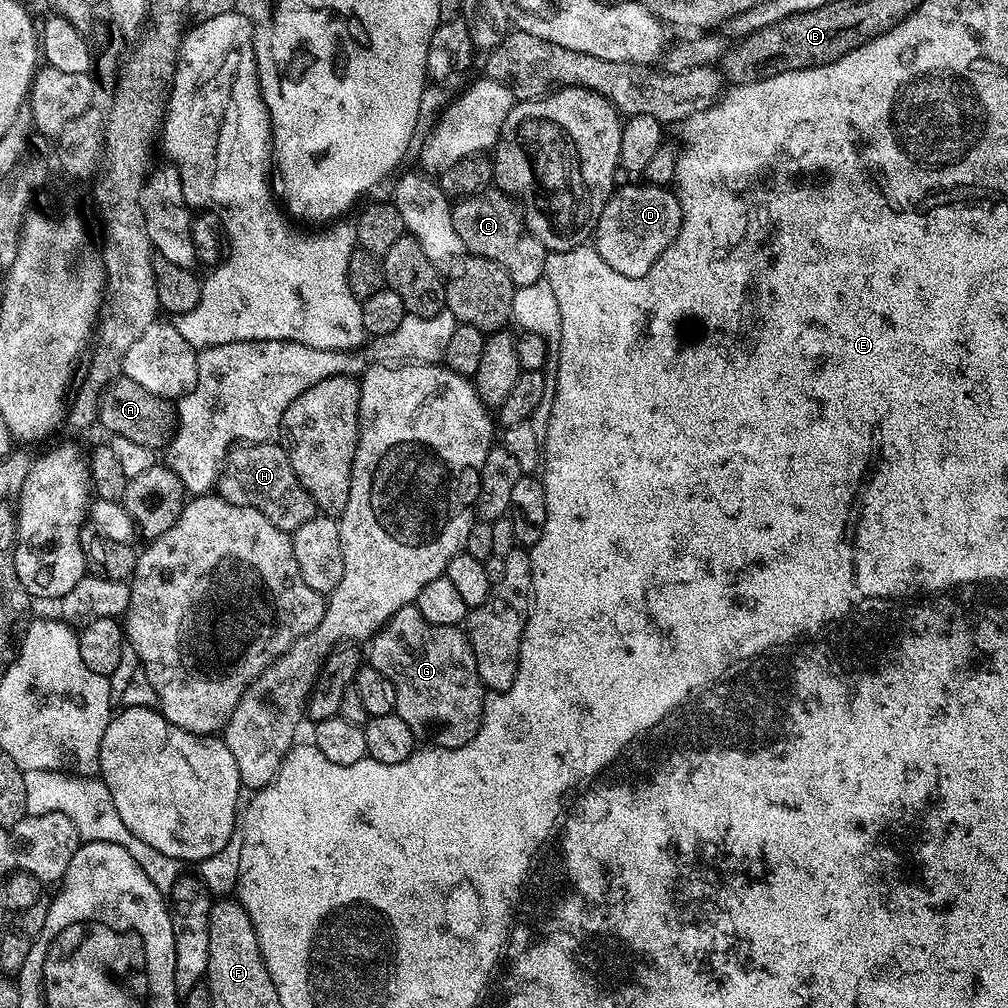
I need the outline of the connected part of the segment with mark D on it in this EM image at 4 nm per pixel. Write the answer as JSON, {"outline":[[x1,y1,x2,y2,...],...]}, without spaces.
{"outline":[[621,183,613,191,606,206,602,206,594,233,594,251,610,270,618,270,618,274,626,274,626,278,642,278,662,250,674,242,682,226,682,208,675,191,659,184,639,183]]}

